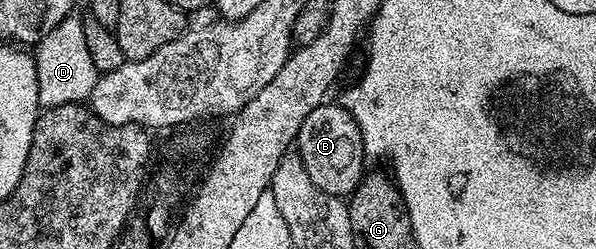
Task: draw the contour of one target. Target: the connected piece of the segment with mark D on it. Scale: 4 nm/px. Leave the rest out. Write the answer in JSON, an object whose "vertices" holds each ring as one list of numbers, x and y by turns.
{"vertices":[[81,16,66,17,39,41,34,51,37,67,38,104,45,110,54,106,79,104,89,100,100,72,92,63,86,47,84,22]]}

